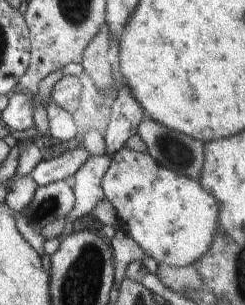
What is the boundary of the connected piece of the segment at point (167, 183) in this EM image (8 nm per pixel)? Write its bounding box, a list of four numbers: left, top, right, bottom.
[102,146,219,268]

